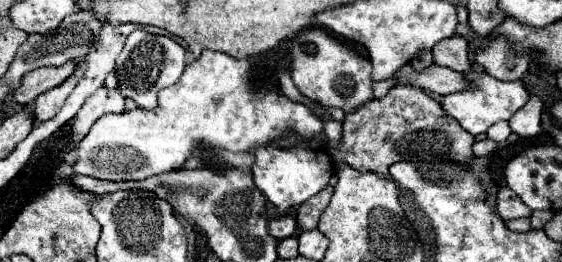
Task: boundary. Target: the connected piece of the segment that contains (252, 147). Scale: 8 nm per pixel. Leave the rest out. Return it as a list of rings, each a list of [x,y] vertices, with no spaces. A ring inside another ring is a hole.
[[[203,50],[201,58],[197,58],[193,64],[189,64],[181,76],[181,80],[177,84],[173,84],[171,88],[165,88],[163,92],[159,92],[159,106],[151,112],[143,110],[143,108],[135,108],[131,112],[123,112],[123,114],[105,114],[103,118],[99,118],[93,128],[89,130],[89,134],[79,142],[77,146],[77,154],[79,154],[79,160],[75,162],[73,170],[75,174],[87,174],[87,176],[93,176],[93,178],[99,178],[99,180],[111,180],[111,182],[119,182],[119,180],[145,180],[149,176],[155,176],[155,174],[163,174],[163,172],[171,172],[171,170],[179,170],[185,160],[193,154],[195,148],[223,148],[223,150],[229,150],[229,152],[253,152],[255,154],[255,160],[253,160],[253,180],[255,180],[255,186],[261,188],[261,192],[267,196],[267,200],[283,214],[287,210],[297,210],[305,200],[309,200],[311,196],[315,196],[317,192],[321,192],[327,184],[329,184],[329,178],[333,176],[333,158],[325,152],[325,150],[317,150],[309,144],[309,140],[313,140],[315,136],[323,134],[323,120],[317,118],[309,106],[305,104],[299,104],[299,102],[293,102],[289,100],[279,88],[273,88],[273,86],[255,86],[255,80],[253,80],[253,64],[251,60],[237,60],[237,58],[231,58],[229,54],[225,52],[213,52],[213,50]],[[287,136],[297,136],[299,142],[295,146],[273,146],[273,140],[283,140]]]

